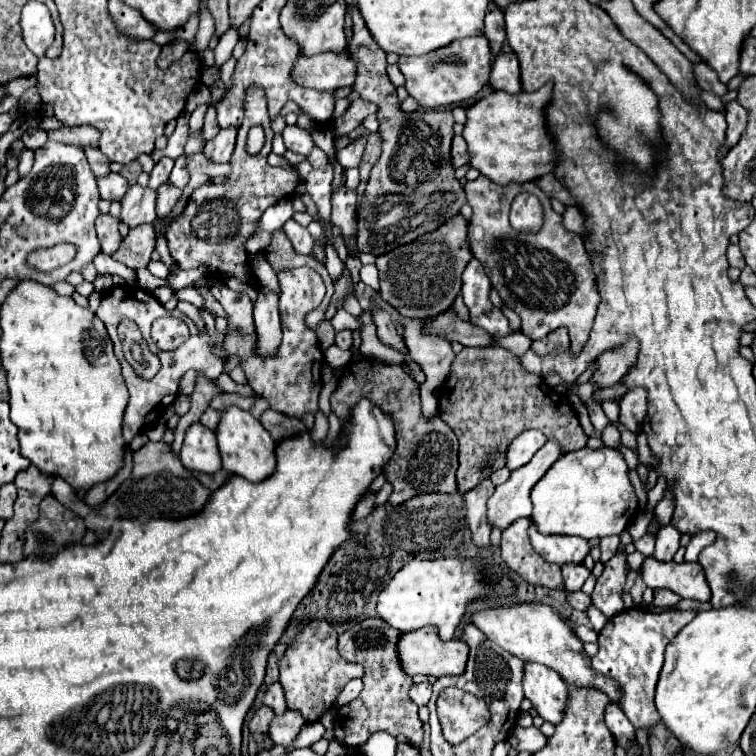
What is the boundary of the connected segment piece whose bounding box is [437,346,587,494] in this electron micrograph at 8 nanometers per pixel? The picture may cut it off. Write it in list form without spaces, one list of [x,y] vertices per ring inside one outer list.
[[[501,346],[463,348],[455,356],[451,376],[439,388],[437,400],[441,420],[459,438],[459,494],[469,492],[497,468],[503,468],[507,464],[505,452],[509,442],[523,430],[541,430],[549,440],[557,440],[563,452],[581,450],[587,444],[587,434],[583,432],[567,394],[555,392],[545,378],[523,372],[521,358]]]

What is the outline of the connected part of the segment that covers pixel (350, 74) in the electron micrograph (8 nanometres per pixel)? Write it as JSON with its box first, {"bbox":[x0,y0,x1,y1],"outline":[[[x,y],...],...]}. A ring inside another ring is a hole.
{"bbox":[293,52,355,90],"outline":[[[323,52],[319,56],[301,56],[295,64],[293,78],[297,84],[313,90],[331,90],[355,82],[355,60],[345,52]]]}

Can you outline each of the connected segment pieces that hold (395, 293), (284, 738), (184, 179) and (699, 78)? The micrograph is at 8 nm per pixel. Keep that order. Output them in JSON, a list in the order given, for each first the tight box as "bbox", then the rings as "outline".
[{"bbox":[377,214,473,318],"outline":[[[459,214],[447,224],[439,226],[435,232],[427,232],[413,240],[411,244],[399,246],[389,254],[377,258],[379,278],[381,278],[381,298],[391,304],[401,316],[409,318],[435,318],[437,314],[451,308],[455,296],[461,290],[463,268],[473,258],[467,244],[467,220]]]},{"bbox":[269,710,303,746],"outline":[[[287,710],[283,716],[275,714],[275,720],[271,720],[269,734],[275,740],[275,744],[289,746],[295,740],[301,726],[303,726],[303,716],[299,716],[299,712]]]},{"bbox":[169,156,189,188],"outline":[[[185,156],[177,158],[175,160],[175,168],[171,170],[171,176],[169,176],[169,182],[173,186],[179,186],[179,188],[185,188],[187,182],[189,182],[189,174],[187,174],[187,168],[185,168]]]},{"bbox":[693,64,727,96],"outline":[[[693,64],[693,76],[695,76],[695,82],[699,84],[699,88],[709,90],[709,92],[713,92],[717,96],[727,94],[727,86],[717,78],[717,72],[711,66]]]}]

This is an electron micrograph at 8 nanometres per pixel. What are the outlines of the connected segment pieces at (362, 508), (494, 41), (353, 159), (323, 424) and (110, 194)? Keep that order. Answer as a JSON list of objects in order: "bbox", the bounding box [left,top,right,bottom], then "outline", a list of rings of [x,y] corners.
[{"bbox":[351,493,376,521],"outline":[[[368,493],[355,507],[351,519],[357,521],[369,515],[374,506],[376,493]]]},{"bbox":[483,2,505,60],"outline":[[[495,2],[489,4],[483,34],[487,36],[489,46],[491,46],[491,60],[495,60],[495,56],[501,52],[503,42],[505,42],[505,20],[503,20],[501,8],[495,8]]]},{"bbox":[337,138,365,170],"outline":[[[359,138],[357,142],[349,144],[347,148],[337,152],[337,162],[347,170],[347,168],[357,168],[361,162],[361,154],[365,150],[365,138]]]},{"bbox":[311,412,329,446],"outline":[[[317,412],[317,414],[315,414],[315,426],[313,426],[313,430],[311,430],[311,442],[313,442],[315,446],[321,444],[321,442],[325,440],[327,432],[329,432],[329,422],[327,422],[327,418],[325,418],[321,412]]]},{"bbox":[97,174,129,200],"outline":[[[107,174],[107,176],[99,176],[97,178],[97,186],[101,192],[103,200],[121,200],[129,188],[127,180],[121,174]]]}]

